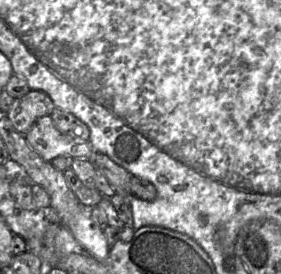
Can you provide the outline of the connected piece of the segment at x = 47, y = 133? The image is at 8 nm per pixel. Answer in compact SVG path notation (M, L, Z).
M51 116L37 119L25 134L26 141L45 161L52 161L58 156L70 156L91 161L95 153L92 145L76 143L62 134L55 126Z

